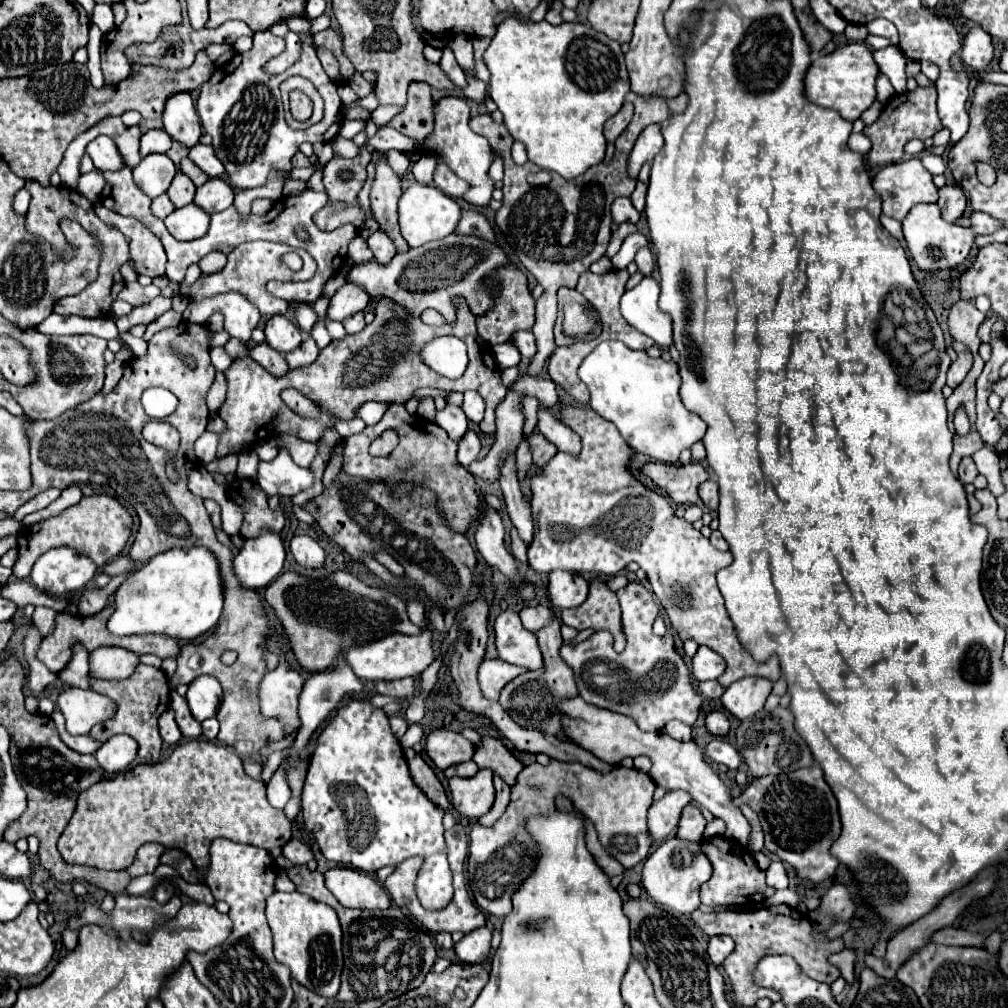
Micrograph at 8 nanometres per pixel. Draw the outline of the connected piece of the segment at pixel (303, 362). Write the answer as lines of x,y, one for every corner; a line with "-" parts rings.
306,336
304,342
296,350
292,350
292,352
286,354
286,360
288,360
290,368
302,368
302,366
310,366
318,358
318,352
320,350
318,350
314,338

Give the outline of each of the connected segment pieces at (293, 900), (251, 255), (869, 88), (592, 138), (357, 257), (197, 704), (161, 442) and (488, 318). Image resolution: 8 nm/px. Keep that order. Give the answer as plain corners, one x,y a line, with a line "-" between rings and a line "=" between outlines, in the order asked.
274,892
266,900
266,918
272,928
276,960
286,964
292,970
292,978
308,990
334,998
340,988
340,972
344,964
342,930
336,912
328,904
316,902
302,892
=
246,242
236,246
230,254
228,254
228,264
224,266
222,272
210,274
210,276
202,276
200,280
196,280
194,286
186,288
186,284
182,282
180,294
188,296
190,300
202,300
206,296
214,296
214,294
222,294
222,292
242,292
248,300
252,300
262,316
276,316
276,314
286,314
290,310
290,302
276,298
272,294
268,294
266,290
266,282
264,280
310,280
314,276
314,260
306,250
300,250
300,258
304,260
304,266
300,272
292,272
286,264
282,264
282,254
286,252
296,252
284,244
278,242
=
850,42
846,46
836,48
832,54
820,56
812,62
806,74
806,96
814,104
838,110
844,120
854,122
876,100
878,74
880,74
880,68
872,58
870,48
864,42
=
508,18
498,26
488,50
484,52
484,64
490,70
488,96
504,114
504,124
512,138
526,144
530,162
542,170
556,172
562,178
576,178
604,160
604,122
622,108
622,102
630,92
628,68
618,42
580,22
562,22
560,26
552,26
546,20
520,22
=
360,234
350,242
350,246
348,246
348,258
350,258
354,264
362,264
362,262
374,258
374,256
372,256
372,250
368,248
366,240
364,240
=
200,676
188,686
188,706
192,710
192,716
198,722
204,722
206,718
216,716
218,706
220,706
220,696
222,696
222,686
214,676
=
150,420
146,426
144,426
144,438
148,442
152,442
154,446
160,446
168,452
176,452
178,446
180,446
180,436
178,436
178,430
166,422
160,422
160,420
=
510,266
510,268
500,270
500,278
504,282
502,282
500,296
496,298
496,306
492,310
488,310
486,316
482,316
482,318
476,320
478,334
482,336
482,340
486,340
492,346
506,342
508,336
512,336
518,330
530,330
532,324
534,324
534,306
536,306
536,300
532,298
530,290
528,290
526,276
518,268

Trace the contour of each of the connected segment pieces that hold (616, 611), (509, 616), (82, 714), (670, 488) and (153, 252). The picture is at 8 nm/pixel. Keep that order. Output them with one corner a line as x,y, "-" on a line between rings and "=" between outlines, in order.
592,578
586,602
576,608
562,610
560,618
566,626
572,626
576,630
610,630
616,640
622,640
620,604
616,600
616,594
606,586
604,578
=
504,610
496,618
496,648
502,660
522,666
526,670
542,670
544,658
538,648
536,636
528,632
516,612
=
66,688
56,704
66,718
66,730
70,734
88,734
92,726
116,714
116,702
94,690
=
692,460
686,466
668,466
668,464
646,464
644,474
654,480
656,486
666,490
670,498
678,504
696,504
698,486
710,476
704,466
=
100,202
94,204
94,212
102,222
114,224
128,238
130,260
136,264
138,274
146,274
150,278
164,276
166,252
158,236
154,236
148,228
144,228
144,224
140,224
136,218
120,216
118,212
104,208

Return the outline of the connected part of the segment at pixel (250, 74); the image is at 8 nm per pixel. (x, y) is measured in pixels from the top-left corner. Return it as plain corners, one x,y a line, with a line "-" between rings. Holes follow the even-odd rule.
270,30
256,32
252,50
236,54
228,64
216,68
212,78
200,88
196,110
202,120
202,128
206,134
212,136
212,146
228,172
230,184
240,190
266,184
268,172
272,168
290,172
290,158
294,156
298,146
302,142
330,142
338,134
340,122
344,118
342,100
336,92
336,84
326,76
312,44
302,44
300,58
282,74
264,72
264,64
282,54
284,48
284,38
274,36
-
290,76
308,78
318,88
326,104
324,118
306,130
292,130
284,120
278,86

